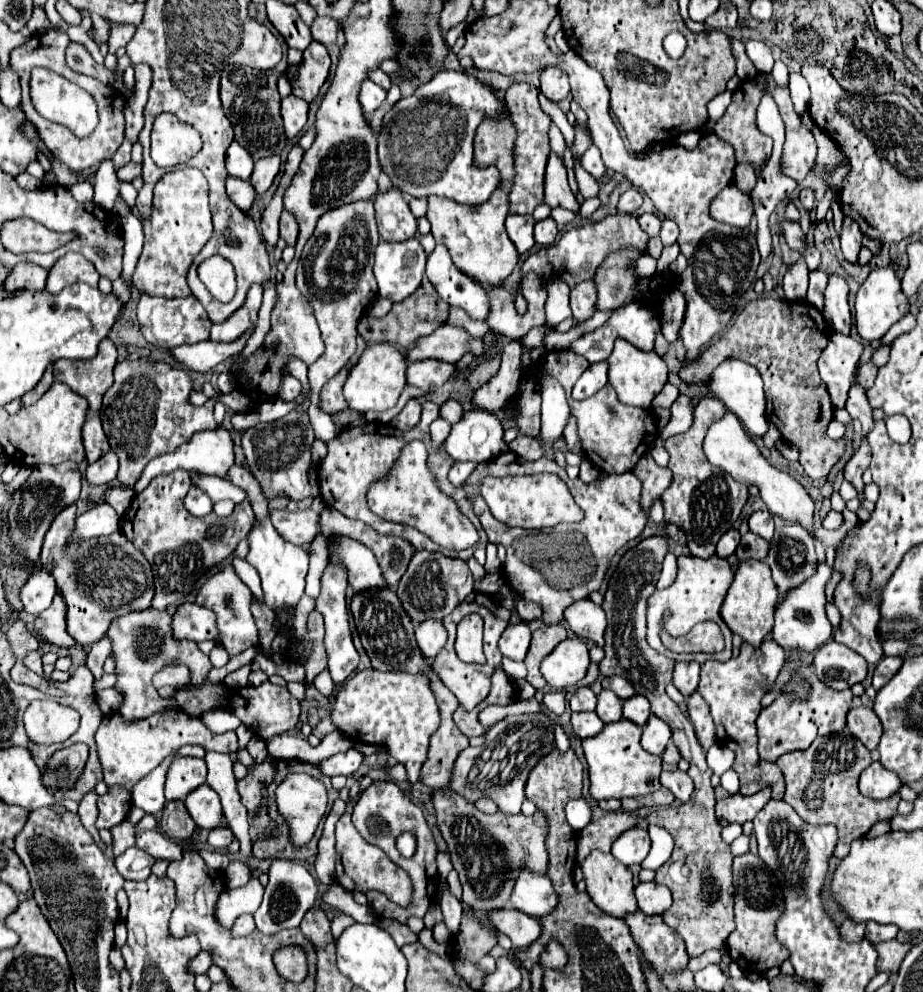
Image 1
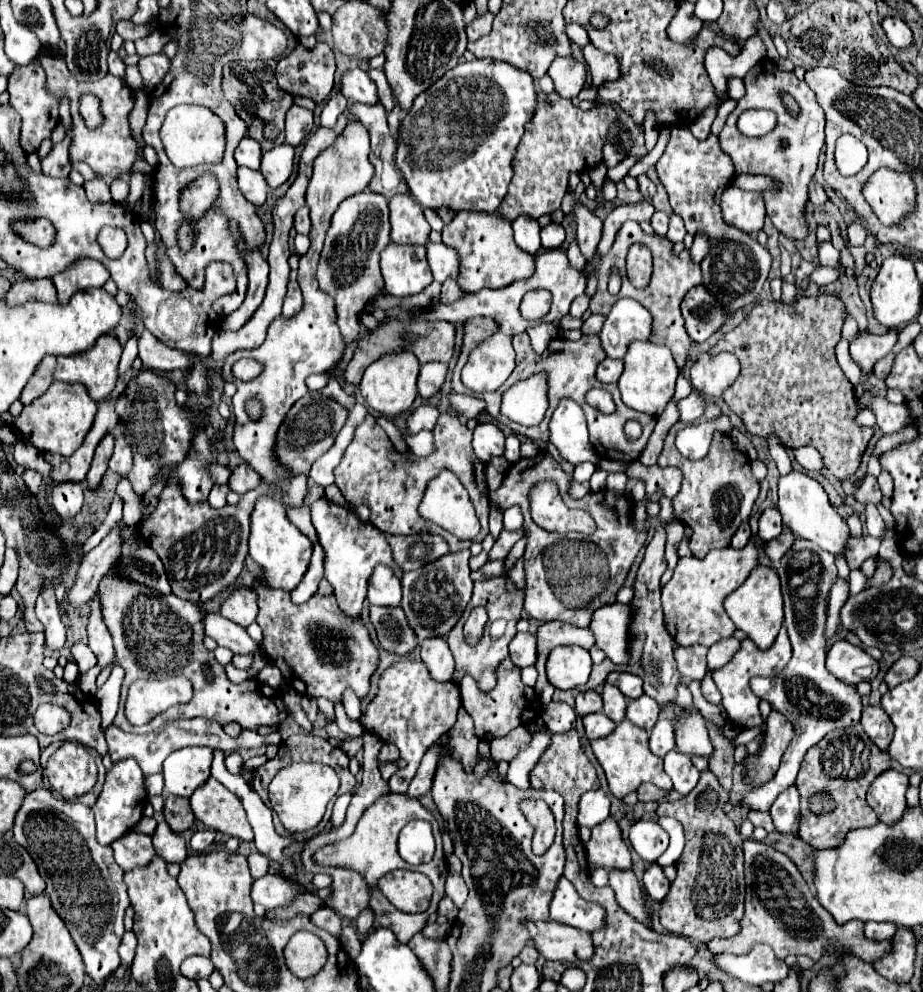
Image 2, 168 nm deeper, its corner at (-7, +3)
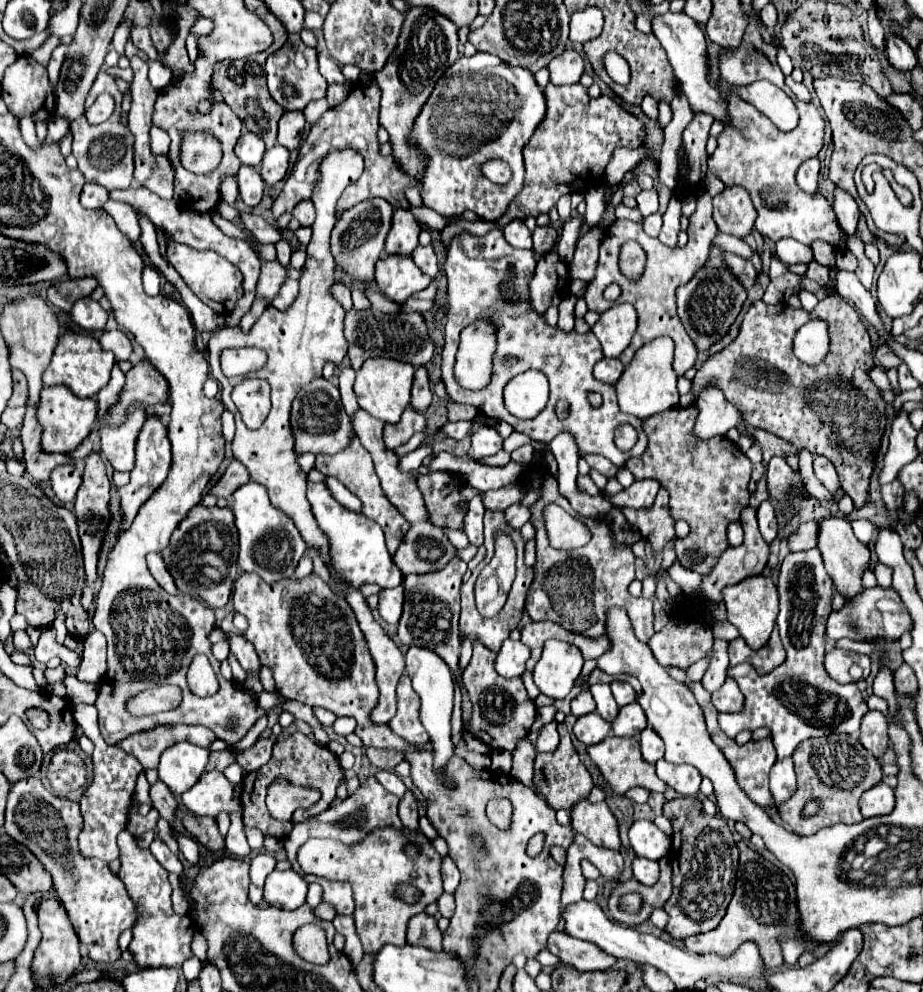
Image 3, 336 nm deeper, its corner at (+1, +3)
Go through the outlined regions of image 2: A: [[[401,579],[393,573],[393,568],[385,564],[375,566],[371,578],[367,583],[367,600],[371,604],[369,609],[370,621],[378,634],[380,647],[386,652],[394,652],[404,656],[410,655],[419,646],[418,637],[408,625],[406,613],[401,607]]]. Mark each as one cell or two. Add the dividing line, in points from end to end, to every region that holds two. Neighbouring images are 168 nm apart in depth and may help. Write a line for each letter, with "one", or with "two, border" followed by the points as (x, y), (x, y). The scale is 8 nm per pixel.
A: two, border (371, 605), (386, 605), (400, 605)

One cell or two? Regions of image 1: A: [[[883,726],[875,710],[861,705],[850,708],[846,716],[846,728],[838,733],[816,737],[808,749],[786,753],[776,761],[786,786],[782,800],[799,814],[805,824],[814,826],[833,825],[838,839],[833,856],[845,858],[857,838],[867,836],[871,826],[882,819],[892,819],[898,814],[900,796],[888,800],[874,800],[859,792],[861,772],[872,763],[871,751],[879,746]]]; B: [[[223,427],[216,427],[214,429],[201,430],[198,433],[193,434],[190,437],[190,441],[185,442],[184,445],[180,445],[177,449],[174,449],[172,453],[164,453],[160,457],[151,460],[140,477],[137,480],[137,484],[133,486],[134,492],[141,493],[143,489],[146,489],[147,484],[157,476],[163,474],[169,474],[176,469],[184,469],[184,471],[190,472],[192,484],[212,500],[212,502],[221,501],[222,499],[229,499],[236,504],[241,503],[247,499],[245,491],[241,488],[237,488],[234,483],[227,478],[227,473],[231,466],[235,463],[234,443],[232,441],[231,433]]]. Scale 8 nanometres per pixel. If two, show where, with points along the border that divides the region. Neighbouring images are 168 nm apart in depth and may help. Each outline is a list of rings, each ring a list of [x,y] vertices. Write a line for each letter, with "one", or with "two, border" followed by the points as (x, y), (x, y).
A: two, border (845, 728), (858, 739), (869, 752)
B: two, border (191, 473), (197, 472), (226, 477)

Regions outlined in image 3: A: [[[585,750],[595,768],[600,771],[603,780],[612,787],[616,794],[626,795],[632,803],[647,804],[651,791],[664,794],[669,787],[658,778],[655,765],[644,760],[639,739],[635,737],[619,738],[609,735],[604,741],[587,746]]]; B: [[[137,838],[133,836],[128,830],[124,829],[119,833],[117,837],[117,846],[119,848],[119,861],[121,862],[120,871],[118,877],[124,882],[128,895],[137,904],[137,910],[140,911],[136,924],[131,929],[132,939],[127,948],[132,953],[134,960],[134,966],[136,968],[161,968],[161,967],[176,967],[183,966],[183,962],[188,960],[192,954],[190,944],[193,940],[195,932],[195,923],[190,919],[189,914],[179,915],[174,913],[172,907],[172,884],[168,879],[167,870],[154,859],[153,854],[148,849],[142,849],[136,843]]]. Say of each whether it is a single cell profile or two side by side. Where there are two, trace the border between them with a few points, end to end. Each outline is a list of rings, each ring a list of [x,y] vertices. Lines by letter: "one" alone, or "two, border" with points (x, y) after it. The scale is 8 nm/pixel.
A: two, border (650, 791), (645, 787), (634, 786), (624, 794)
B: one

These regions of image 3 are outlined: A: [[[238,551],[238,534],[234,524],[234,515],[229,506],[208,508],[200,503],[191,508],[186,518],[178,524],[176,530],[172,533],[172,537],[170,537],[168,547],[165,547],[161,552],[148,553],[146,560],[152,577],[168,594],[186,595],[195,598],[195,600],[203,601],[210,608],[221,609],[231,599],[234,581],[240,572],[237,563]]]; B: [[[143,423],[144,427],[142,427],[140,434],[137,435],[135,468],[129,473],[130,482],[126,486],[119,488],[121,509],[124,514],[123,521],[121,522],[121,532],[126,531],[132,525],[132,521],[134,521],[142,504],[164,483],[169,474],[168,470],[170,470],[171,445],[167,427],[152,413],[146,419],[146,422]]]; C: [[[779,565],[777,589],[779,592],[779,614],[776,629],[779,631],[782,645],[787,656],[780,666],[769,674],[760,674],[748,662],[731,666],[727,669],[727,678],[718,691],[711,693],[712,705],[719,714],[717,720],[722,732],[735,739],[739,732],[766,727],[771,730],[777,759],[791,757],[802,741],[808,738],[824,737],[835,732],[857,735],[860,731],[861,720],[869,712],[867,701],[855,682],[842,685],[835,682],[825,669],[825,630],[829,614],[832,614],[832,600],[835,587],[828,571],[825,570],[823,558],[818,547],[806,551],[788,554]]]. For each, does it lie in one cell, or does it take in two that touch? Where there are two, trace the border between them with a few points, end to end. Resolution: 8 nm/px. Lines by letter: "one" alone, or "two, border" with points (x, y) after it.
A: two, border (160, 552), (168, 573), (173, 578), (180, 593)
B: one
C: two, border (727, 677), (729, 676), (737, 684), (742, 694), (743, 703), (738, 711), (719, 713)

